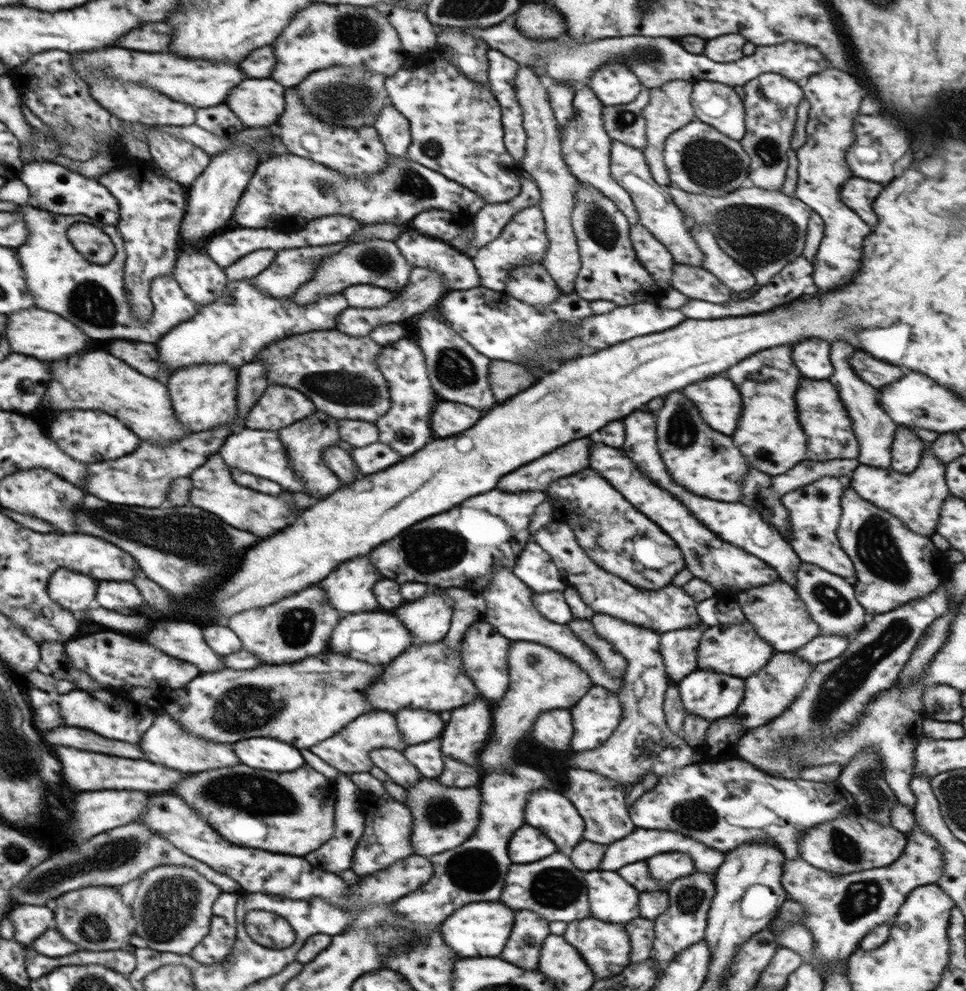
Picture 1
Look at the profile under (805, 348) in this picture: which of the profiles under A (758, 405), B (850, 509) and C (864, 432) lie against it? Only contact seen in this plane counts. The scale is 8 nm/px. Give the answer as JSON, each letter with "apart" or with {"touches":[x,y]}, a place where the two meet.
{"A":{"touches":[793,362]},"B":"apart","C":{"touches":[830,361]}}

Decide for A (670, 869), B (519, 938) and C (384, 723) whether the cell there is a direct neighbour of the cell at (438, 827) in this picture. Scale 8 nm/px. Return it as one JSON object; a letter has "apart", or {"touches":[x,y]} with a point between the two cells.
{"A":"apart","B":"apart","C":"apart"}

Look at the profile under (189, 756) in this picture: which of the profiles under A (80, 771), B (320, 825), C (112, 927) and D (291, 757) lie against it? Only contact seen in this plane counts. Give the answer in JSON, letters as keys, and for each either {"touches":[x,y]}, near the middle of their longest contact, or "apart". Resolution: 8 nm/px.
{"A":{"touches":[166,766]},"B":{"touches":[214,769]},"C":"apart","D":{"touches":[235,754]}}

